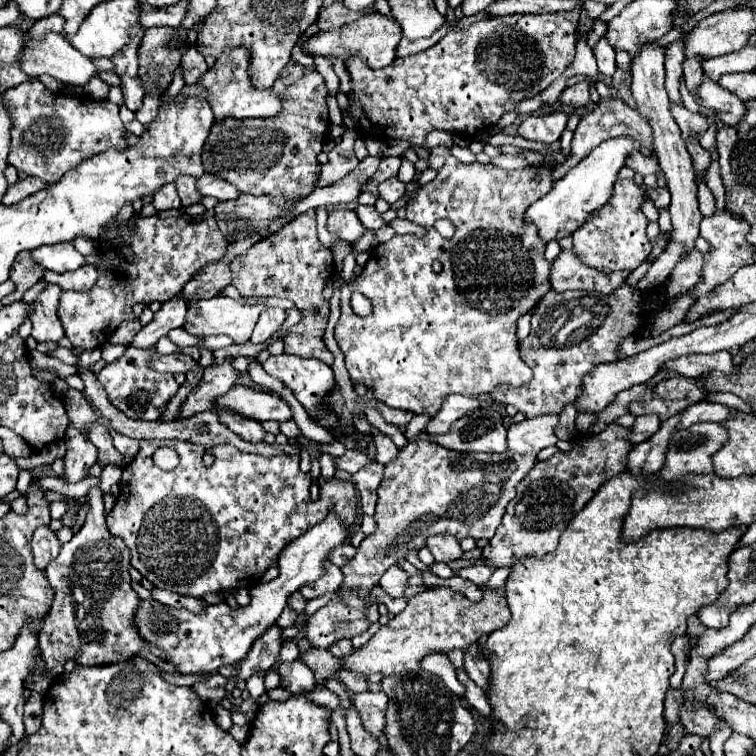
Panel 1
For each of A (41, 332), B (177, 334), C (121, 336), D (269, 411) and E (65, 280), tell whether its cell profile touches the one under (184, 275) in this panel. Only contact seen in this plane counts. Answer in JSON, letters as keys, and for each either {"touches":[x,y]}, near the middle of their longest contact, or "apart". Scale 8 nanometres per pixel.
{"A":{"touches":[58,315]},"B":"apart","C":{"touches":[118,326]},"D":"apart","E":{"touches":[92,286]}}

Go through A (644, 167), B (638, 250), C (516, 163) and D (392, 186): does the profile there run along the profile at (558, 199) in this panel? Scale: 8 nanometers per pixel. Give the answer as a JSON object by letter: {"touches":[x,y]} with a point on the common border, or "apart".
{"A":{"touches":[627,155]},"B":{"touches":[600,210]},"C":"apart","D":"apart"}

